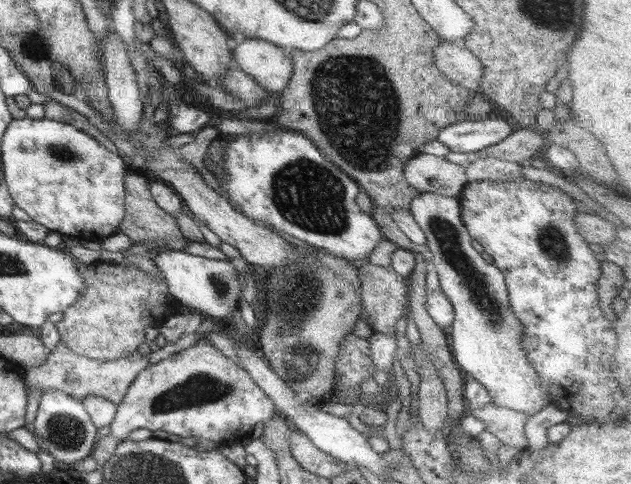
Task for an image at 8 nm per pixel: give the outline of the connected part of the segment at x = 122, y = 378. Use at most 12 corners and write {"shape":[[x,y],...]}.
{"shape":[[60,341],[25,371],[35,395],[61,390],[118,405],[149,366],[138,351],[101,362]]}

